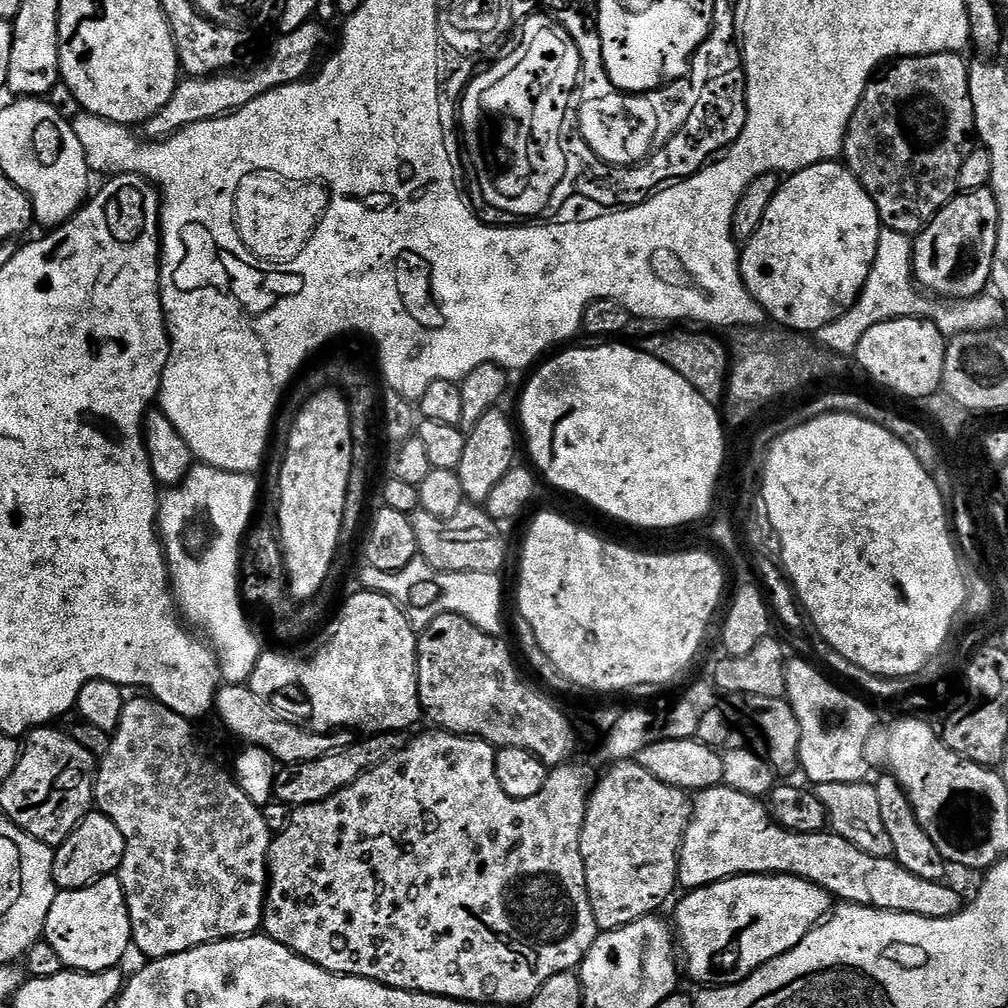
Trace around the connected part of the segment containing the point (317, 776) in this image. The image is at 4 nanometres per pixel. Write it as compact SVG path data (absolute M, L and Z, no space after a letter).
M395 732L368 734L360 739L364 740L342 749L341 752L339 750L330 751L314 762L289 764L281 767L276 774L275 799L281 800L284 804L292 804L291 806L322 802L338 790L350 786L362 773L369 772L371 768L378 766L388 756L393 756L402 744L401 737Z

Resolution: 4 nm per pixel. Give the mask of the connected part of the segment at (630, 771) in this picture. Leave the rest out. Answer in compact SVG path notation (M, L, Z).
M620 762L609 768L612 769L601 778L600 785L597 788L595 785L591 789L588 797L588 809L584 815L582 838L580 839L582 862L586 870L588 897L590 898L590 906L594 910L594 922L600 932L609 932L615 928L626 926L630 922L638 922L644 916L659 913L661 911L659 908L671 898L672 891L677 891L678 881L676 871L678 870L678 862L680 861L680 847L682 846L682 838L684 837L684 831L688 825L688 817L690 815L690 796L683 788L675 788L658 778L654 778L654 774L642 770L642 766L635 762Z

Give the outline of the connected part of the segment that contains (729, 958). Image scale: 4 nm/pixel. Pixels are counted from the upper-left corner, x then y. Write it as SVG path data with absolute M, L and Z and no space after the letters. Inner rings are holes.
M732 876L705 888L691 889L676 908L676 924L674 920L674 936L682 953L683 971L687 979L689 976L694 983L704 984L700 986L736 984L766 962L798 946L798 942L802 942L833 908L833 897L825 888L797 876Z

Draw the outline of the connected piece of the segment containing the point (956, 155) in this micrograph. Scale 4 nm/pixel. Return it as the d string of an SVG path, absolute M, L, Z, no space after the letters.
M939 52L929 56L906 56L895 61L891 66L885 67L879 74L873 75L872 81L869 82L862 94L860 105L856 107L854 114L850 118L848 129L844 135L842 160L847 168L852 171L857 182L866 190L866 194L870 194L870 198L880 215L880 223L884 228L898 230L902 234L915 238L928 227L929 222L958 194L960 187L958 174L962 171L962 162L966 162L966 158L972 152L978 140L976 123L974 122L974 106L970 102L969 61L967 59L963 60L964 58L959 52Z

